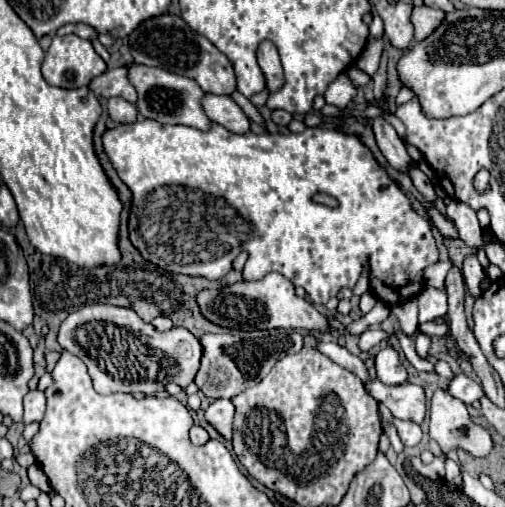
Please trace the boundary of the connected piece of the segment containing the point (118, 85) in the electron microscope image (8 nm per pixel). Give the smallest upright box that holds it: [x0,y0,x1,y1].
[89,65,137,103]

